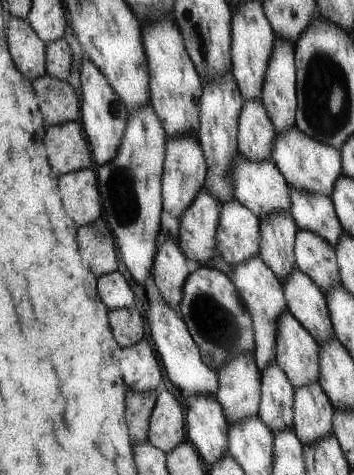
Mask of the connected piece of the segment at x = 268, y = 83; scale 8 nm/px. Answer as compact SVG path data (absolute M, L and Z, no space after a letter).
M275 38L259 100L267 110L276 134L283 134L287 128L294 126L296 115L294 44Z

